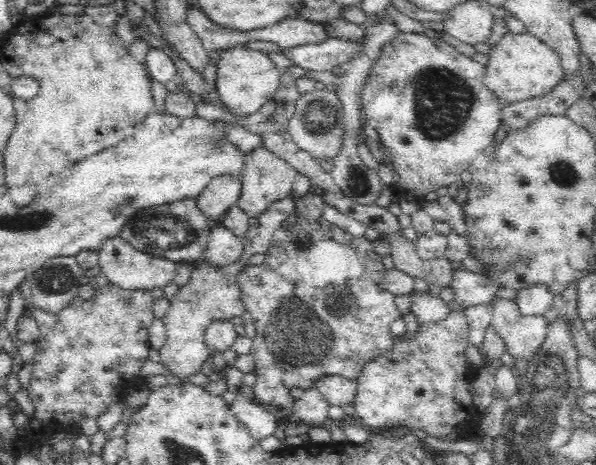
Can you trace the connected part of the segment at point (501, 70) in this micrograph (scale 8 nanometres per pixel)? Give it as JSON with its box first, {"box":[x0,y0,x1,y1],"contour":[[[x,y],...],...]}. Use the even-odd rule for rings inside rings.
{"box":[484,32,564,103],"contour":[[[506,32],[489,54],[484,85],[506,103],[524,101],[550,93],[564,79],[560,55],[531,33]]]}

